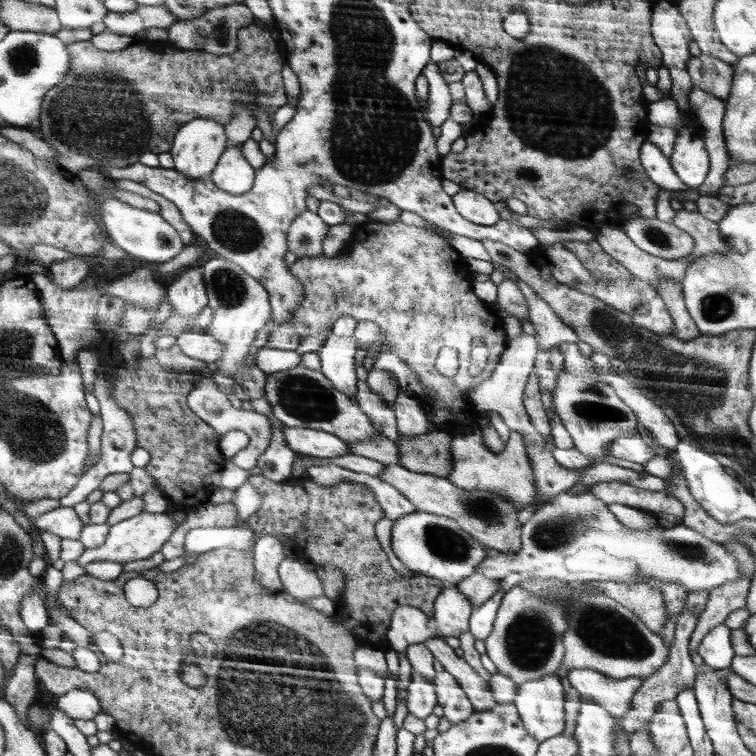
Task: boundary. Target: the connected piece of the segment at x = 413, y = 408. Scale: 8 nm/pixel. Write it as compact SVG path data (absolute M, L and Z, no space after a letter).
M401 390L392 404L397 418L397 431L404 438L414 438L429 432L429 418L417 398L409 397Z

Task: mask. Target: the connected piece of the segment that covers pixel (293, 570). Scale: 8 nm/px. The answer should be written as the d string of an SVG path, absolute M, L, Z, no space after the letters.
M284 559L278 567L282 590L293 598L306 600L324 595L327 587L322 586L316 570L306 569L298 560Z

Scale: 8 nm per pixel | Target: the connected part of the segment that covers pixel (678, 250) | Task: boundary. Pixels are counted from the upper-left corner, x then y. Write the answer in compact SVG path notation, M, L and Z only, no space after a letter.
M656 217L628 219L622 229L640 250L666 260L686 258L695 246L692 236L684 230Z

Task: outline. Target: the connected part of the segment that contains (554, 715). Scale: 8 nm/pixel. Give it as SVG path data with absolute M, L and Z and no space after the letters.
M556 672L551 675L544 675L536 680L529 680L527 683L517 688L517 693L513 703L517 706L520 720L523 720L524 728L538 742L543 743L546 739L551 739L563 733L565 725L565 689L562 686L564 681Z

